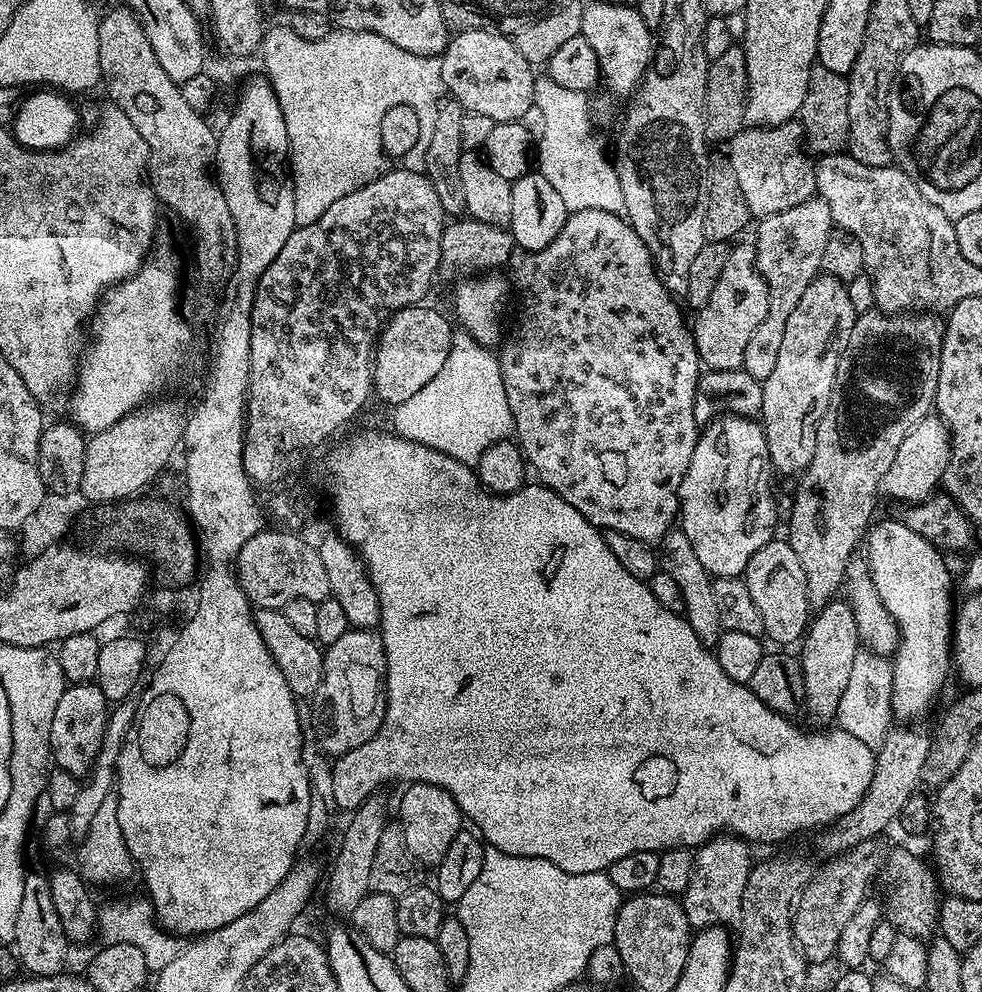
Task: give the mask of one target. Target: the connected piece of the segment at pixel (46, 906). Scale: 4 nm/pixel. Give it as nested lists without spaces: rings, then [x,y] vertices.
[[[25,871],[22,886],[22,906],[18,906],[18,918],[14,922],[14,934],[10,941],[15,959],[33,976],[59,976],[65,971],[64,959],[68,956],[70,942],[64,933],[62,918],[54,910],[54,898],[50,898],[50,884],[42,871]]]

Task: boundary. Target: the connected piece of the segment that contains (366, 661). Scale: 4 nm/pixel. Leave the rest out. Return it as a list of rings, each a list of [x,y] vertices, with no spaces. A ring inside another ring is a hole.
[[[353,628],[342,634],[338,642],[323,649],[323,654],[322,676],[312,708],[316,715],[316,740],[333,757],[338,757],[370,742],[382,726],[386,654],[379,631],[367,628]]]

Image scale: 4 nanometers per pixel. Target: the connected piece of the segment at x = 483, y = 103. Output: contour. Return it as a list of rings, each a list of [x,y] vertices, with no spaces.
[[[487,28],[457,31],[439,57],[442,82],[447,95],[459,102],[465,112],[486,114],[496,124],[520,122],[526,110],[534,106],[538,76],[532,73],[535,71],[531,62],[518,54],[515,43],[498,33]]]

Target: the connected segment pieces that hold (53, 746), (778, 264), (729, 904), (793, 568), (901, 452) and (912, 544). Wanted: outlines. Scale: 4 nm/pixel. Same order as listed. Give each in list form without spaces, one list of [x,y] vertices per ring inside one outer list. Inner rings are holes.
[[[94,682],[69,683],[65,687],[62,698],[58,698],[58,707],[54,709],[54,722],[50,726],[50,756],[55,767],[64,768],[78,778],[87,776],[102,746],[109,711],[110,702]]]
[[[819,198],[798,202],[798,206],[790,206],[790,210],[763,217],[757,224],[760,225],[756,228],[754,239],[756,265],[768,287],[768,309],[766,318],[762,318],[758,330],[754,330],[746,345],[743,369],[755,380],[763,382],[774,371],[790,313],[794,311],[794,306],[798,306],[802,294],[806,294],[806,286],[810,286],[810,282],[821,275],[822,254],[834,225],[830,206],[826,206],[826,202]]]
[[[717,834],[711,840],[705,840],[703,844],[695,849],[694,874],[690,878],[690,886],[682,894],[684,913],[693,929],[699,930],[723,925],[728,922],[724,920],[730,919],[731,916],[733,919],[739,913],[740,903],[746,890],[746,882],[750,878],[754,863],[754,857],[748,853],[748,848],[750,848],[749,841],[741,840],[738,836]]]
[[[774,538],[766,542],[766,546],[750,558],[742,579],[746,582],[746,590],[750,590],[750,598],[754,598],[754,606],[758,606],[758,614],[762,614],[764,636],[772,639],[776,646],[792,646],[788,644],[803,641],[810,623],[806,576],[802,574],[798,554],[794,554],[787,539]]]
[[[939,414],[922,417],[902,438],[902,446],[894,453],[894,462],[890,470],[886,470],[886,478],[882,478],[880,492],[883,495],[897,496],[904,502],[919,502],[937,491],[943,481],[946,470],[950,466],[952,453],[952,435],[946,422]]]
[[[903,519],[880,520],[866,533],[868,572],[872,575],[871,591],[882,598],[900,631],[892,663],[892,711],[901,721],[916,722],[931,706],[953,667],[954,606],[952,582],[944,554],[922,534],[914,534]]]

